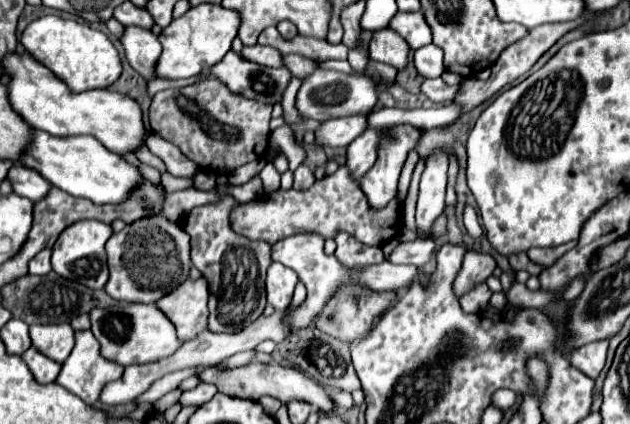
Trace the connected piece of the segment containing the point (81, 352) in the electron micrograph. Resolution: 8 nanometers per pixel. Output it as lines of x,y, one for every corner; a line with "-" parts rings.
81,330
81,332
75,332
75,348
73,348
71,356
65,360
65,364
61,366
61,372
57,376
57,384
67,388
71,394
79,396
85,404
93,406
93,404
97,404
103,388
109,382
119,380
121,376
123,376
123,366
101,358
99,342
95,342
95,336
89,330

